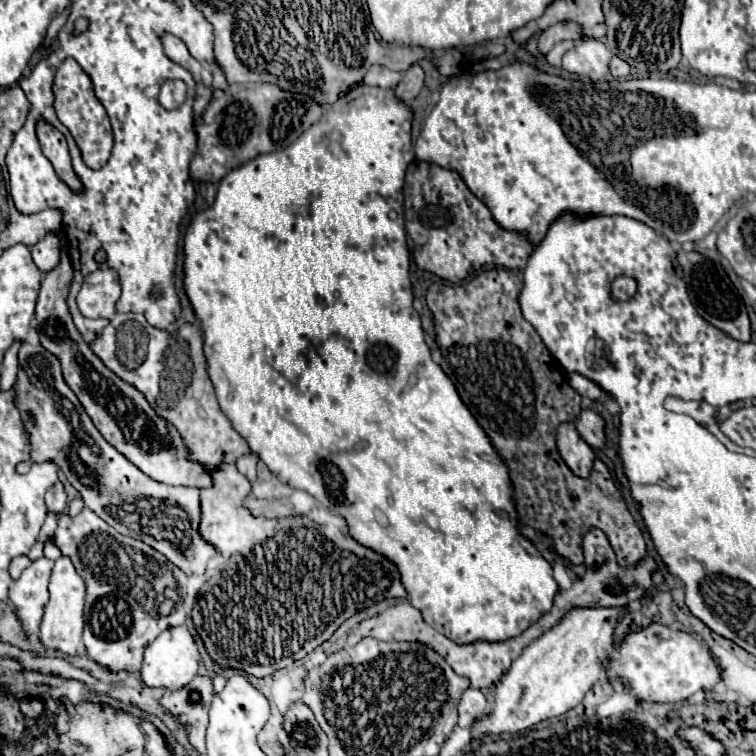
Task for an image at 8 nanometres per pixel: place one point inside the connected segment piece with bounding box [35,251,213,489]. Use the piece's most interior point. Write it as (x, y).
(120, 412)

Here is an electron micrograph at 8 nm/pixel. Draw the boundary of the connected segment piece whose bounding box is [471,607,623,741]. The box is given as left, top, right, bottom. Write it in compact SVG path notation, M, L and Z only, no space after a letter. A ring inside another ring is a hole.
M615 607L573 609L553 629L529 643L511 663L509 671L495 683L493 705L489 713L475 719L471 739L501 735L503 731L517 733L577 707L601 677L603 661L613 649L613 629L621 615L623 611Z

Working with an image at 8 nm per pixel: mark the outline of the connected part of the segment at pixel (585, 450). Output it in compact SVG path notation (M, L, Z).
M561 423L557 427L557 449L567 467L577 475L587 479L593 465L591 447L579 437L573 423Z

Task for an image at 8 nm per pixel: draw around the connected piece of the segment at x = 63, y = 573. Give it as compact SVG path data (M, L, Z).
M59 557L53 567L51 585L49 585L51 599L45 607L43 623L41 623L41 643L47 651L61 651L69 657L79 655L83 649L81 635L83 635L83 601L85 601L85 583L75 573L75 567L71 565L69 557Z

